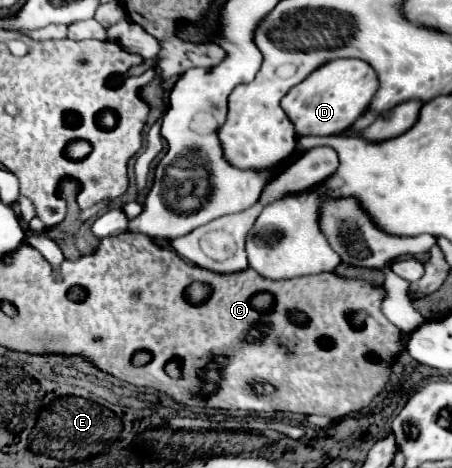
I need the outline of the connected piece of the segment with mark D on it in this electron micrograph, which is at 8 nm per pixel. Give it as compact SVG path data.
M333 59L289 89L281 99L281 109L295 125L297 135L337 135L349 129L365 113L377 87L377 73L369 63L361 59Z

